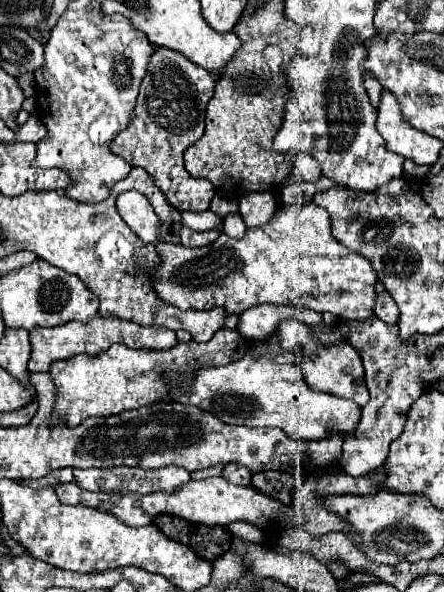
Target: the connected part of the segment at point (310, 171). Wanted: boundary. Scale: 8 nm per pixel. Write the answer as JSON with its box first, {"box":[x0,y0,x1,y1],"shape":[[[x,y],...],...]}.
{"box":[292,153,322,183],"shape":[[[300,153],[294,161],[294,169],[292,173],[296,175],[298,181],[302,183],[314,183],[322,177],[322,169],[318,165],[318,161],[310,155],[310,153]]]}

